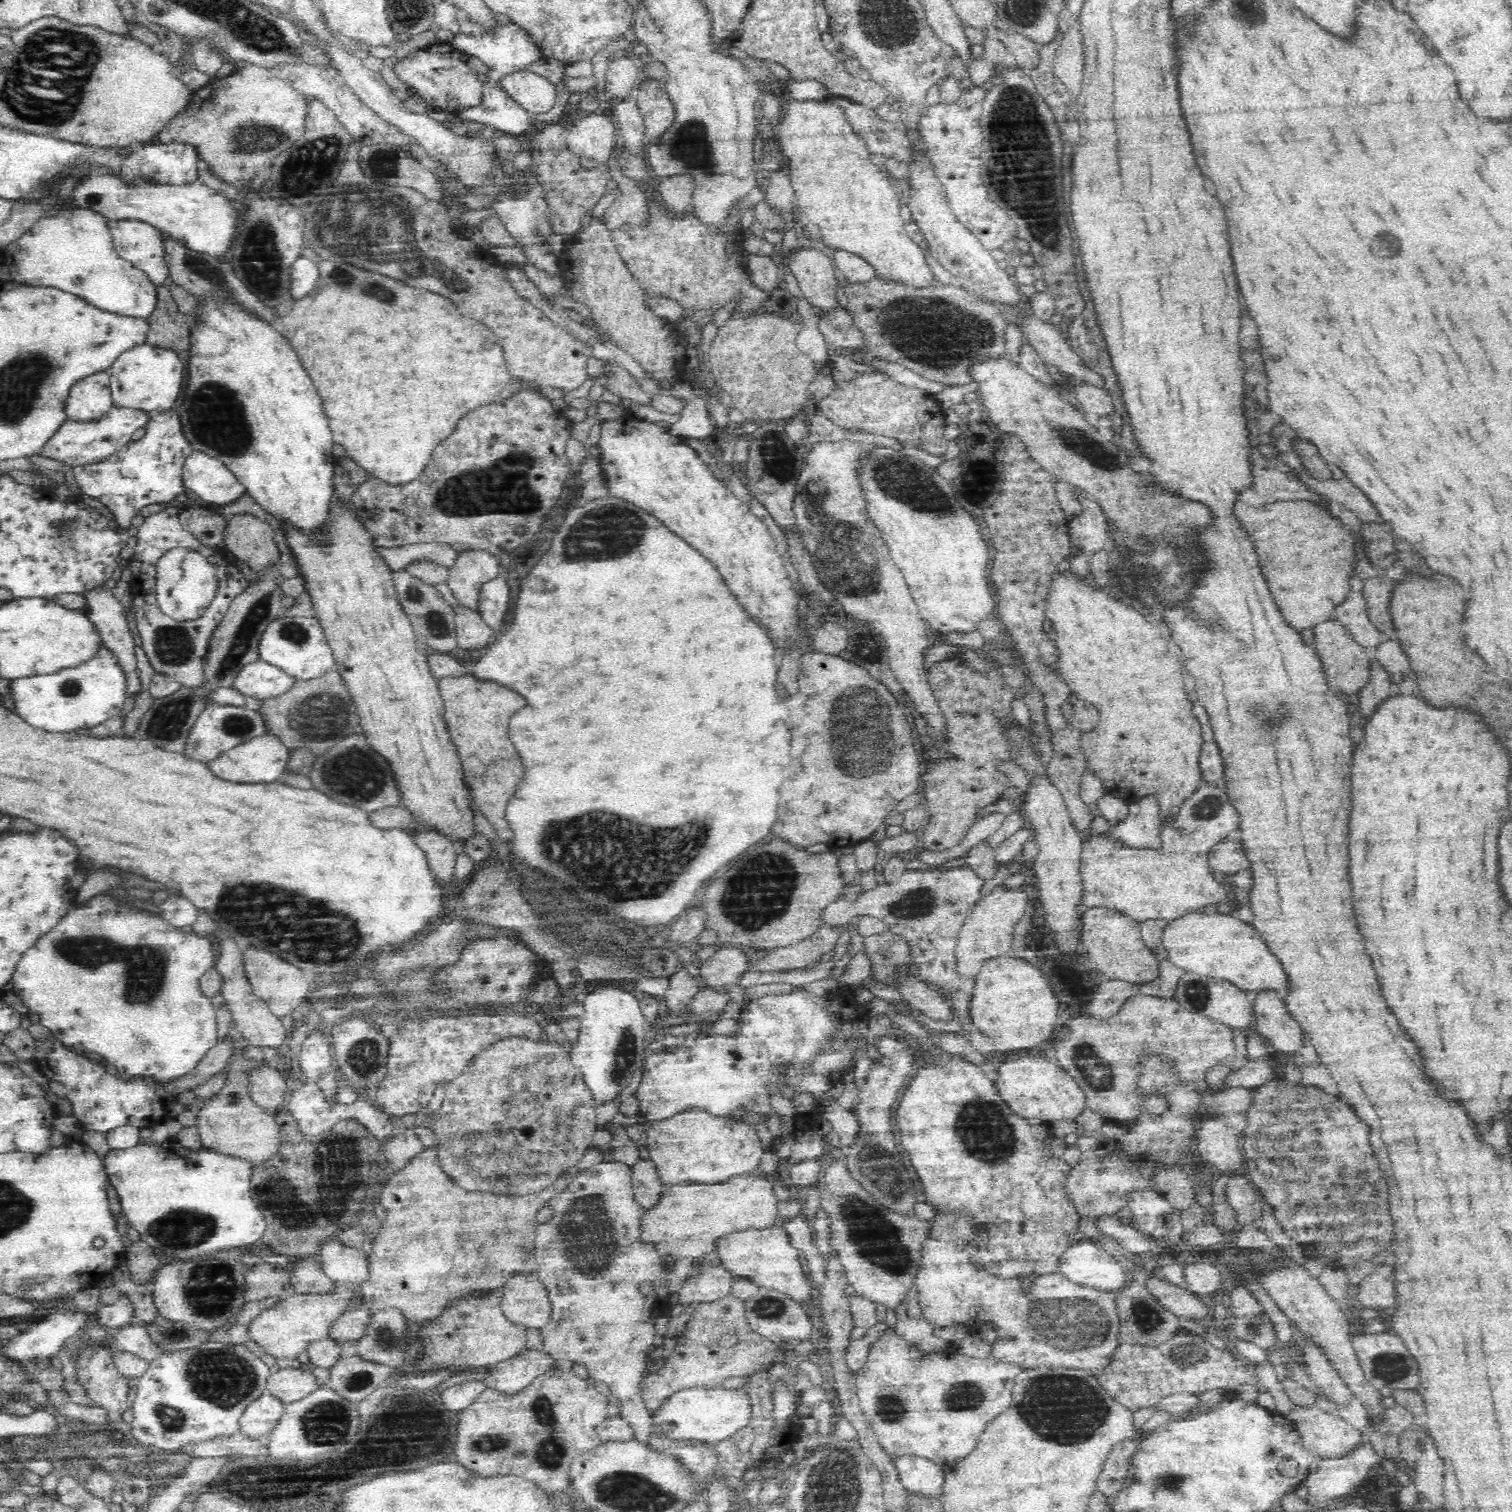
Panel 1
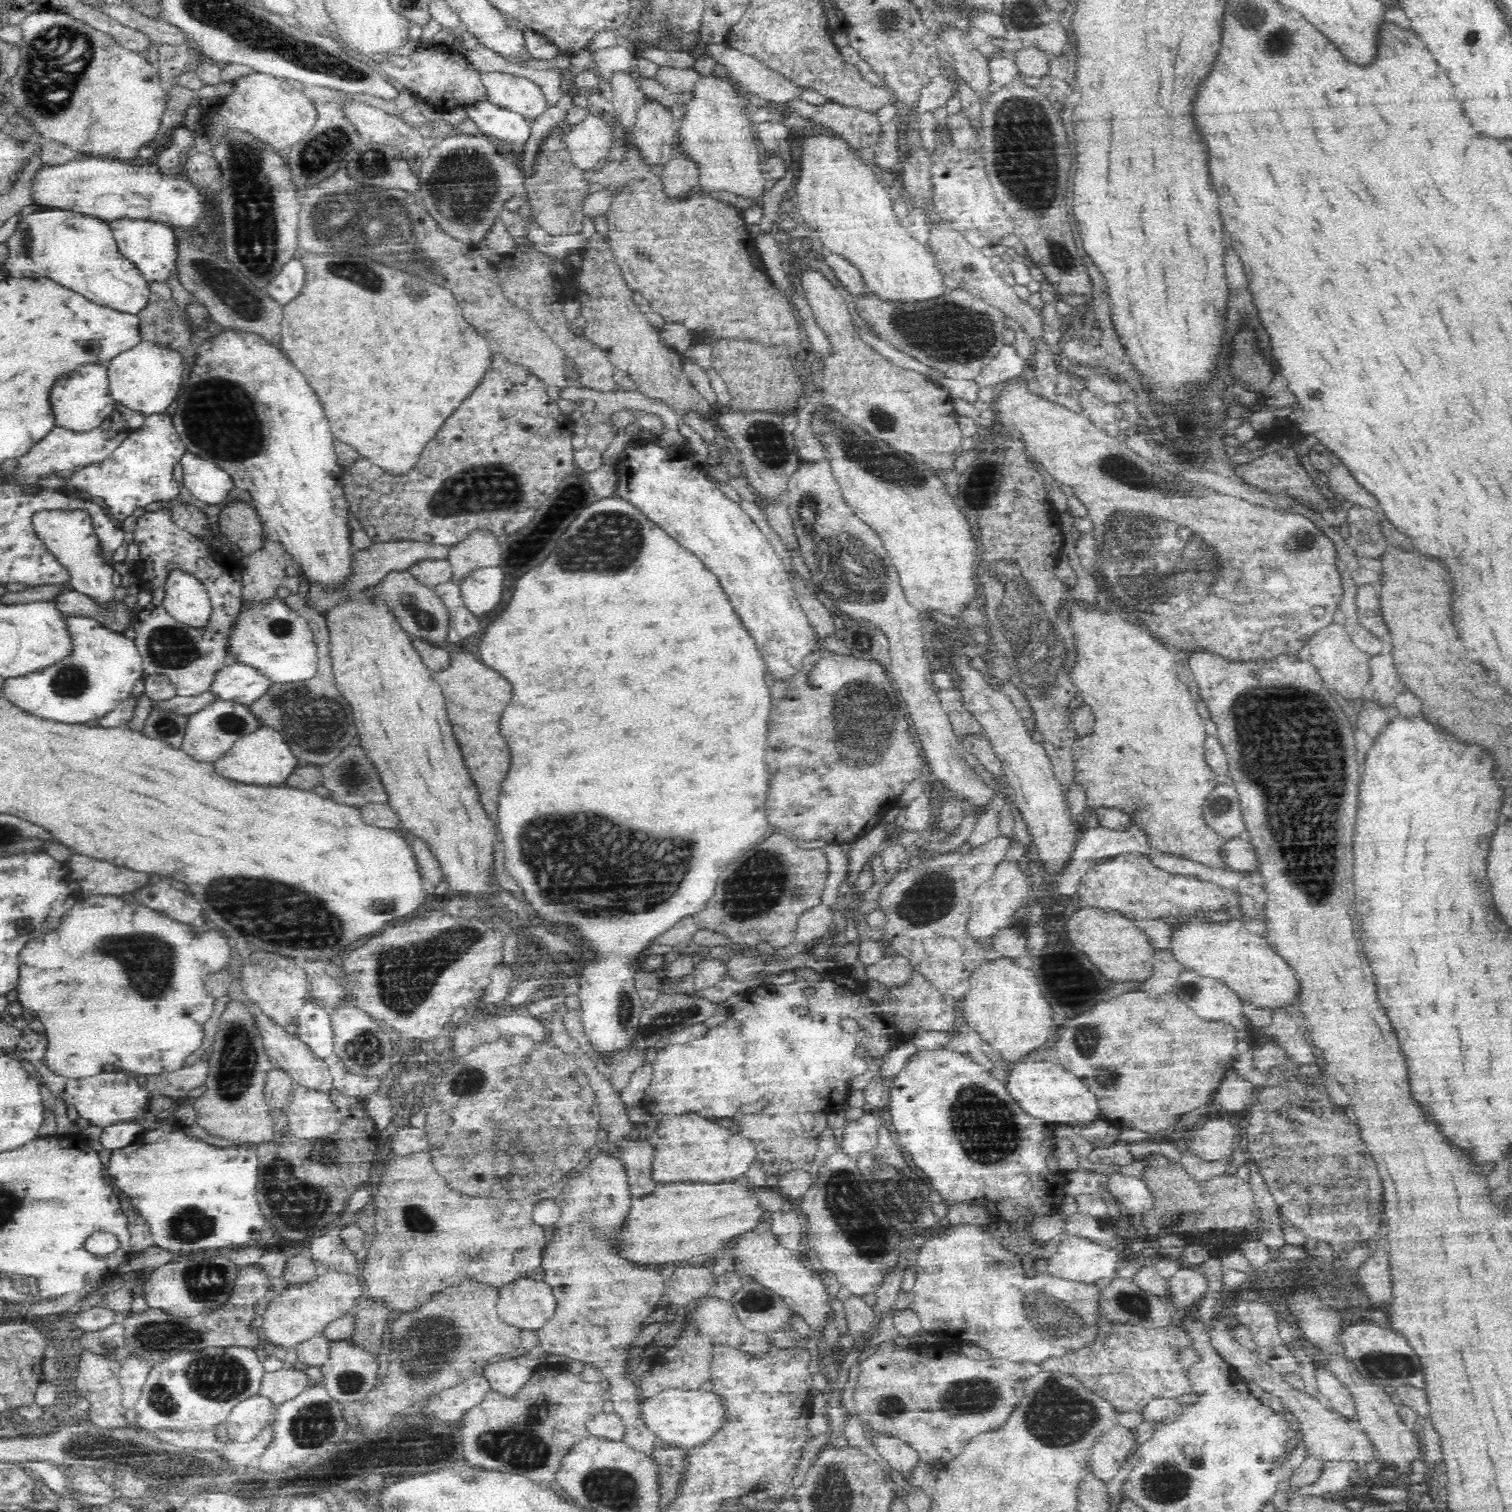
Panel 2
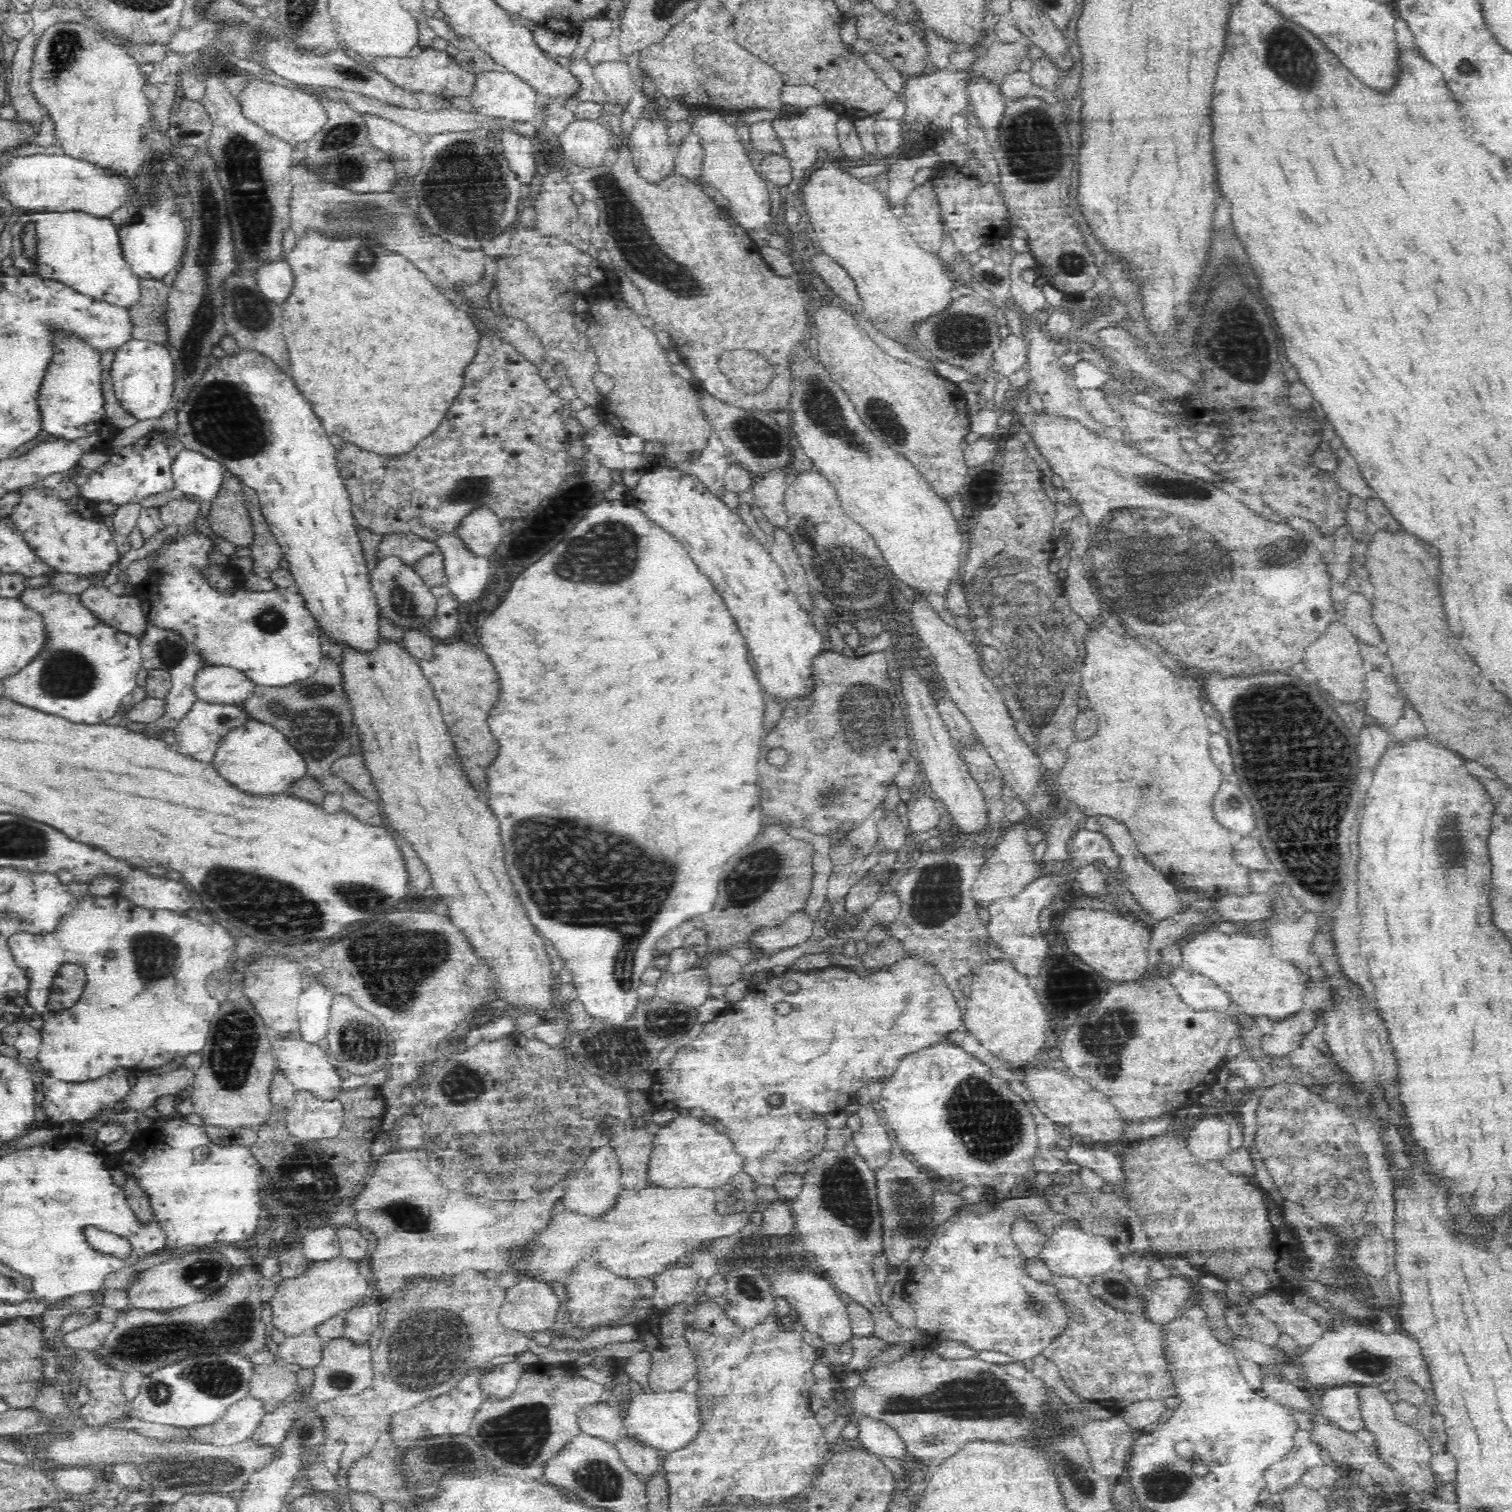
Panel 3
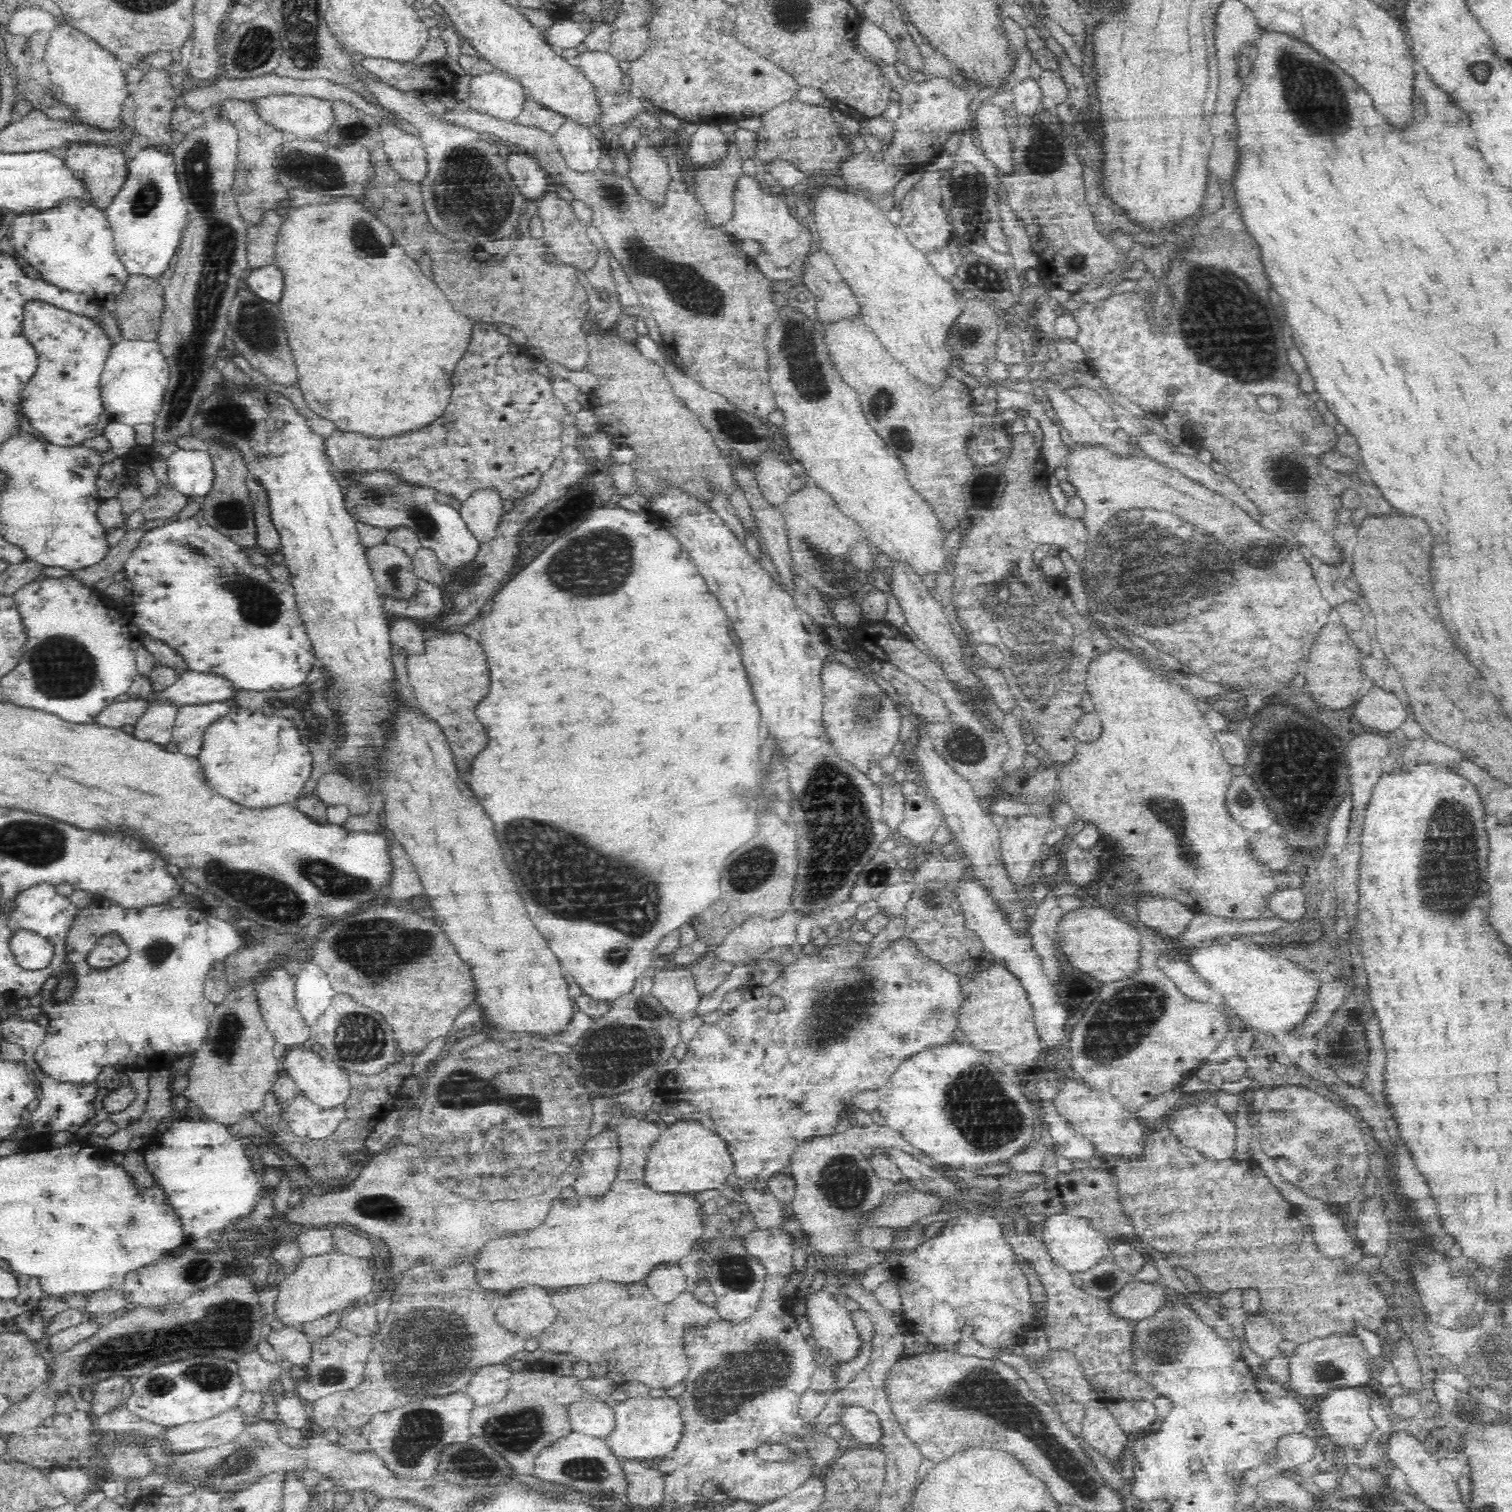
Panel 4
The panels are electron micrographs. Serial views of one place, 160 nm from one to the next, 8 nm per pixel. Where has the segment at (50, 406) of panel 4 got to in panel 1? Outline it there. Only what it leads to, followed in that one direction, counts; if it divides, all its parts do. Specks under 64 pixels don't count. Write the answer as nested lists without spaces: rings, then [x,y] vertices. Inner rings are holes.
[[[95,372],[75,382],[63,401],[68,420],[78,423],[100,420],[114,406],[111,397],[111,372]]]

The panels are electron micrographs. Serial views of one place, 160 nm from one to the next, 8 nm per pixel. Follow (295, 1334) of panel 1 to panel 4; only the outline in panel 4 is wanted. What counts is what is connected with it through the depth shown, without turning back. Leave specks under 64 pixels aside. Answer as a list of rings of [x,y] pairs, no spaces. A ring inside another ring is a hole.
[[[336,1248],[332,1252],[303,1257],[295,1271],[287,1275],[278,1285],[279,1294],[275,1302],[276,1317],[282,1321],[283,1326],[299,1327],[302,1323],[322,1318],[331,1312],[341,1312],[343,1309],[353,1306],[358,1298],[374,1293],[374,1276],[375,1272],[370,1258],[346,1256],[346,1253],[342,1253]]]

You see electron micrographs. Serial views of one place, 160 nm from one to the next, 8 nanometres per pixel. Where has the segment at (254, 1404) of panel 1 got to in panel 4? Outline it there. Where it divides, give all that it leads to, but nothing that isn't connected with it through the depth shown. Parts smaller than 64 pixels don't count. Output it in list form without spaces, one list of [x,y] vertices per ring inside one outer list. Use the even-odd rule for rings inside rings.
[[[234,1407],[204,1422],[170,1428],[164,1433],[164,1451],[172,1457],[182,1457],[204,1448],[221,1446],[238,1438],[244,1430],[243,1420],[244,1412]]]

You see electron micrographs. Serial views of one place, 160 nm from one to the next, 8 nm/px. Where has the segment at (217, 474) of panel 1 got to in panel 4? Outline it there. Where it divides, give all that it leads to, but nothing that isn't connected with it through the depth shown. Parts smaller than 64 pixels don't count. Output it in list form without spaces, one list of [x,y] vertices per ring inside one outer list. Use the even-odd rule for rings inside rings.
[[[182,446],[164,460],[168,466],[168,480],[174,490],[187,498],[206,497],[214,484],[214,466],[208,451]]]

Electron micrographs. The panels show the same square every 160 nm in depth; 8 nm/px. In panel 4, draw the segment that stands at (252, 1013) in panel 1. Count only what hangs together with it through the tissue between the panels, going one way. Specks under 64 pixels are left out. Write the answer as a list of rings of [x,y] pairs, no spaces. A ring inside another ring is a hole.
[[[302,1046],[289,1048],[281,1060],[281,1070],[287,1072],[296,1081],[301,1094],[321,1108],[345,1105],[352,1094],[349,1073],[312,1049],[306,1050]]]

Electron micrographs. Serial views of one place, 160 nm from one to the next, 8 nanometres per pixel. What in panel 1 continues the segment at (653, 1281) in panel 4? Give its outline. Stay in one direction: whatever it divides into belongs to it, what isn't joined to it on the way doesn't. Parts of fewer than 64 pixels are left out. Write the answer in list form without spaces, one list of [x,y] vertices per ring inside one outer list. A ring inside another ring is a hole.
[[[705,1262],[703,1270],[692,1269],[686,1280],[682,1282],[682,1286],[678,1290],[679,1303],[695,1305],[697,1303],[709,1303],[721,1299],[723,1296],[728,1296],[733,1277],[733,1274],[722,1266],[710,1266]]]

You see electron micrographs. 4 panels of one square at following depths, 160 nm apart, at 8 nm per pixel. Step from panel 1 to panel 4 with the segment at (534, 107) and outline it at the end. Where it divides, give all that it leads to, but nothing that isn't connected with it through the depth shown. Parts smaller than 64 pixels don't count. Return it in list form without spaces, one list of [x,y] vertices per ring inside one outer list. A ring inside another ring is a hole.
[[[498,71],[467,79],[469,104],[474,111],[500,120],[512,121],[526,104],[522,85]]]

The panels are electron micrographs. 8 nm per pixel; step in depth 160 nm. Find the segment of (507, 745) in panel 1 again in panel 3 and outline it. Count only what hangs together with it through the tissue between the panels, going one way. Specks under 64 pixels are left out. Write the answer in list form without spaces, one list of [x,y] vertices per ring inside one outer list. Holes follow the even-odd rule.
[[[457,641],[434,645],[431,659],[419,660],[418,663],[422,674],[428,678],[434,690],[434,698],[444,714],[444,720],[448,724],[450,736],[456,744],[456,750],[460,754],[460,760],[470,784],[476,788],[486,788],[484,772],[490,760],[494,760],[498,752],[498,742],[494,740],[486,724],[488,710],[498,698],[498,676],[494,672],[492,662],[478,648],[478,644]]]

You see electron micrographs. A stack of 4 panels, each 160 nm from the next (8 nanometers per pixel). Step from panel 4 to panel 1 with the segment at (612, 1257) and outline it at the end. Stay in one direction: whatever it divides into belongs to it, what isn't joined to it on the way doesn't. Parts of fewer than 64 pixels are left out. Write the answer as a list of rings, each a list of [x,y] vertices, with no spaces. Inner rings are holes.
[[[764,1173],[754,1174],[758,1176],[738,1176],[722,1184],[680,1184],[665,1188],[657,1203],[641,1214],[639,1241],[644,1245],[654,1245],[655,1252],[661,1258],[669,1256],[674,1261],[680,1258],[692,1258],[700,1262],[704,1261],[706,1254],[716,1251],[719,1241],[731,1232],[740,1232],[752,1227],[759,1229],[772,1227],[779,1218],[778,1200],[773,1191],[773,1177]]]

